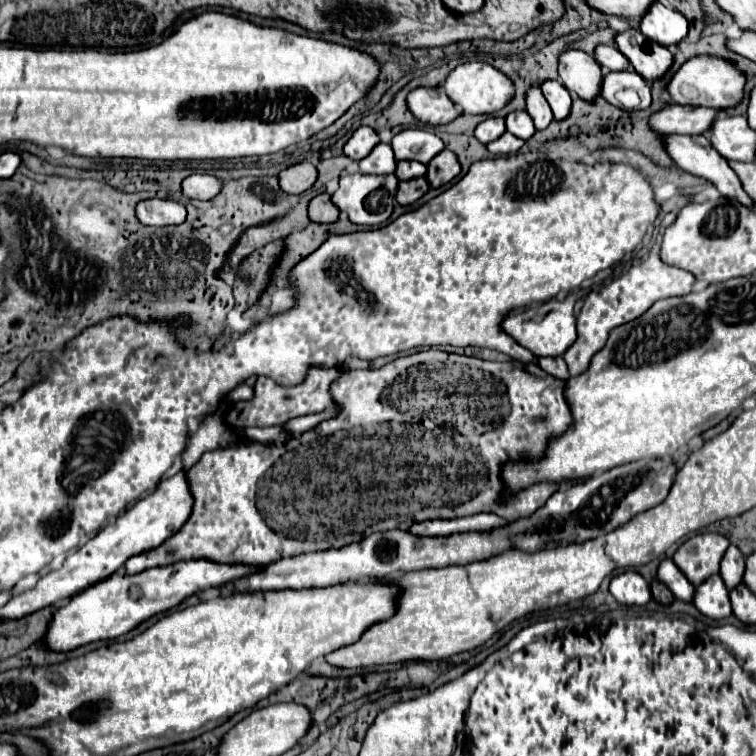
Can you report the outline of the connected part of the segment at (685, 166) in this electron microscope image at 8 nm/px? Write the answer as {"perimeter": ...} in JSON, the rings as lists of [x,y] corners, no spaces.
{"perimeter":[[[677,134],[665,136],[665,148],[667,148],[667,152],[671,154],[673,162],[675,162],[681,170],[685,170],[685,172],[689,172],[689,174],[693,174],[693,176],[705,178],[707,182],[715,184],[715,188],[717,188],[725,198],[737,200],[737,202],[741,202],[743,206],[749,206],[749,208],[755,204],[755,202],[749,198],[749,194],[743,190],[737,174],[729,168],[727,160],[709,144],[709,140],[707,140],[705,136],[677,136]]]}

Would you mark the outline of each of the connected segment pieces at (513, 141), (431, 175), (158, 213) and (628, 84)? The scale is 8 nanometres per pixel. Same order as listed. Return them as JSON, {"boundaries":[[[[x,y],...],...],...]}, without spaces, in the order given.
{"boundaries":[[[[505,132],[499,140],[493,140],[487,144],[487,150],[491,154],[499,154],[499,156],[505,156],[505,154],[515,154],[525,142],[517,136],[513,136],[511,132]]],[[[443,150],[433,158],[433,162],[427,164],[427,180],[431,188],[439,188],[447,182],[451,182],[461,172],[461,166],[457,162],[457,156],[451,150]]],[[[149,198],[141,200],[135,206],[135,214],[141,224],[147,226],[169,226],[169,224],[181,224],[185,222],[185,206],[173,200],[161,200],[161,198]]],[[[635,70],[607,72],[601,96],[613,106],[630,112],[651,106],[651,88]]]]}

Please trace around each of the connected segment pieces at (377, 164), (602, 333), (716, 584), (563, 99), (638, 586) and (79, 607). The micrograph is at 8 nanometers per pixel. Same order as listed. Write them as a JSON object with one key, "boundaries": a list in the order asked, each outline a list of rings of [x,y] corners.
{"boundaries":[[[[379,142],[363,160],[359,160],[361,174],[393,174],[395,172],[395,156],[391,144]]],[[[659,247],[657,251],[650,251],[649,256],[645,260],[641,260],[639,264],[633,264],[623,276],[615,278],[609,286],[593,288],[587,294],[585,306],[577,316],[577,340],[563,354],[563,360],[567,362],[571,376],[579,376],[581,372],[585,372],[585,368],[589,366],[591,356],[597,350],[601,350],[601,344],[605,344],[605,340],[609,336],[609,330],[641,316],[645,310],[649,310],[649,306],[653,306],[653,302],[657,302],[661,298],[681,296],[681,294],[691,292],[691,284],[695,280],[693,274],[689,274],[687,270],[681,270],[681,268],[675,268],[675,266],[669,266],[669,264],[661,262]]],[[[719,574],[709,576],[701,586],[695,588],[693,604],[701,614],[705,614],[711,620],[721,620],[731,616],[731,602],[729,602],[729,590],[725,588],[725,582]]],[[[547,80],[541,84],[541,92],[547,98],[555,120],[565,120],[571,112],[571,96],[565,90],[565,86],[561,82],[555,80]]],[[[623,572],[611,580],[611,594],[617,602],[627,606],[643,606],[651,600],[651,590],[639,572]]],[[[199,558],[189,562],[173,562],[169,566],[147,568],[133,576],[111,574],[109,578],[89,586],[85,592],[75,594],[65,606],[57,608],[57,614],[53,614],[53,622],[49,624],[49,630],[45,634],[45,644],[51,650],[67,652],[89,642],[113,640],[137,628],[137,624],[145,622],[147,618],[179,606],[191,594],[197,594],[207,588],[221,588],[223,584],[235,582],[237,578],[245,578],[247,574],[255,574],[261,568],[263,566],[221,564]]]]}

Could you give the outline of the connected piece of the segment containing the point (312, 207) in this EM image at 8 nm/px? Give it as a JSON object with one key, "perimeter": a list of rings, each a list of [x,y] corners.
{"perimeter":[[[319,194],[309,202],[309,218],[311,222],[331,224],[339,218],[339,208],[331,202],[329,194]]]}

